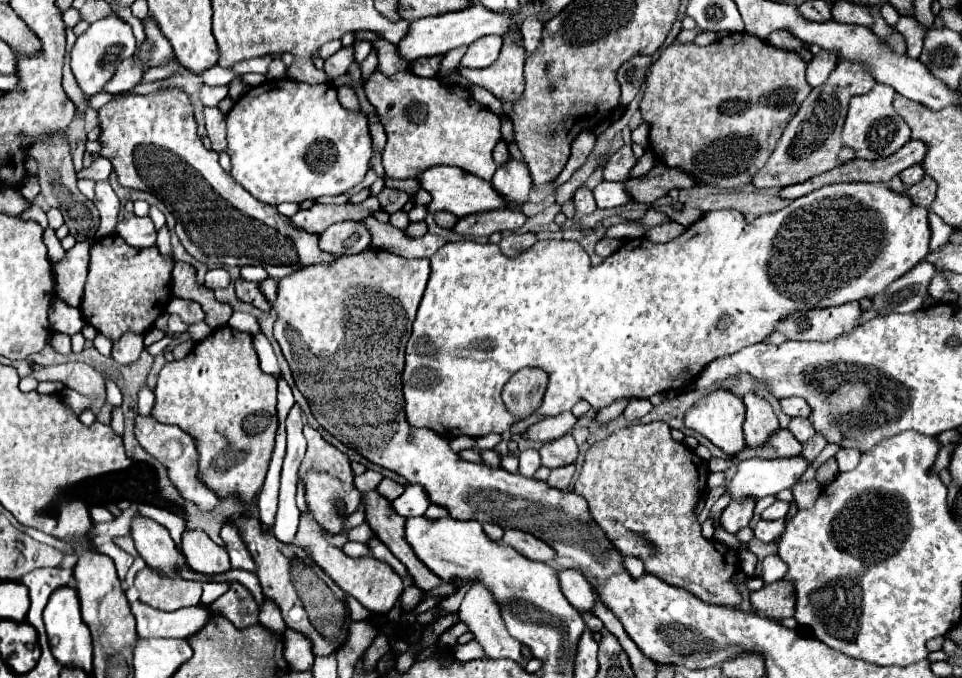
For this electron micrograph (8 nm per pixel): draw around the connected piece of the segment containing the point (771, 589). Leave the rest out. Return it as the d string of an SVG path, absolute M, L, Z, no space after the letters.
M774 582L762 586L758 592L750 594L752 608L766 618L784 620L794 614L794 592L790 590L790 582Z

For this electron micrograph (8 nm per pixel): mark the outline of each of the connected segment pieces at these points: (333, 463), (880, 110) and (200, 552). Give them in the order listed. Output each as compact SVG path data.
M306 424L306 442L308 442L308 450L304 456L304 464L298 470L298 478L306 486L308 508L312 512L314 520L328 534L346 534L344 520L360 506L360 498L362 498L362 494L358 496L358 490L352 482L354 474L350 468L350 460L338 448L328 444L310 424Z
M876 84L870 92L850 98L848 116L846 116L846 124L842 130L842 142L844 142L844 146L854 148L858 158L864 158L864 160L886 158L910 140L910 128L906 126L902 116L892 106L894 94L896 92L892 86Z
M192 530L190 534L182 536L180 544L186 564L200 574L214 576L230 570L230 558L224 548L214 544L206 534L200 530Z

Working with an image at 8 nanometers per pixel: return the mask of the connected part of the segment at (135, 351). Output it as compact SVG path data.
M126 332L122 334L122 338L114 340L114 346L112 346L112 358L118 362L118 364L132 364L138 360L140 352L144 350L144 336L142 334L134 334L134 332Z

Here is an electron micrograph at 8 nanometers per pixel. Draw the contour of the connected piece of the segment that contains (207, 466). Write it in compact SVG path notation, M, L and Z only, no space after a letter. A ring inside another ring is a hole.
M230 326L214 330L206 340L198 342L194 350L174 362L166 362L158 374L158 384L154 388L154 408L152 416L162 424L176 424L186 430L198 450L198 480L208 486L218 498L238 498L246 508L254 502L262 488L262 478L266 476L270 454L274 448L274 436L278 428L276 418L276 380L260 370L258 354L252 346L252 336L238 332Z

